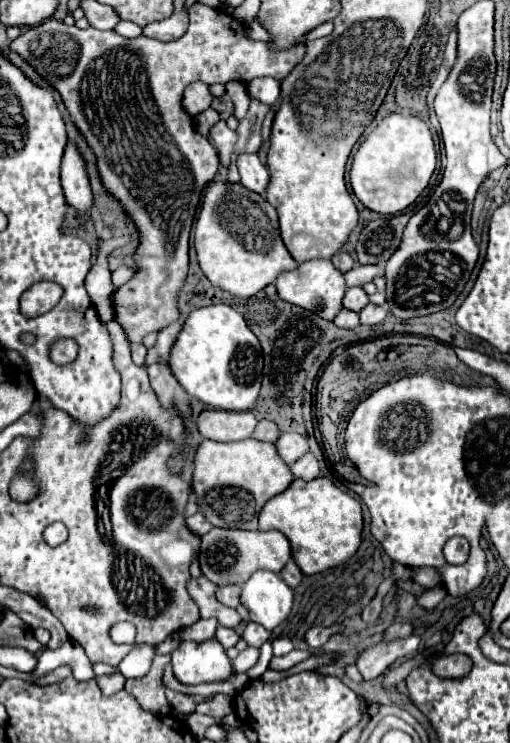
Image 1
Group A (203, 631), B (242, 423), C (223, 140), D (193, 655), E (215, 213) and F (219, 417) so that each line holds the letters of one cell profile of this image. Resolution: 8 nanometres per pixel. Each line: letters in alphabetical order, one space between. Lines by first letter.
A
B F
C
D
E

